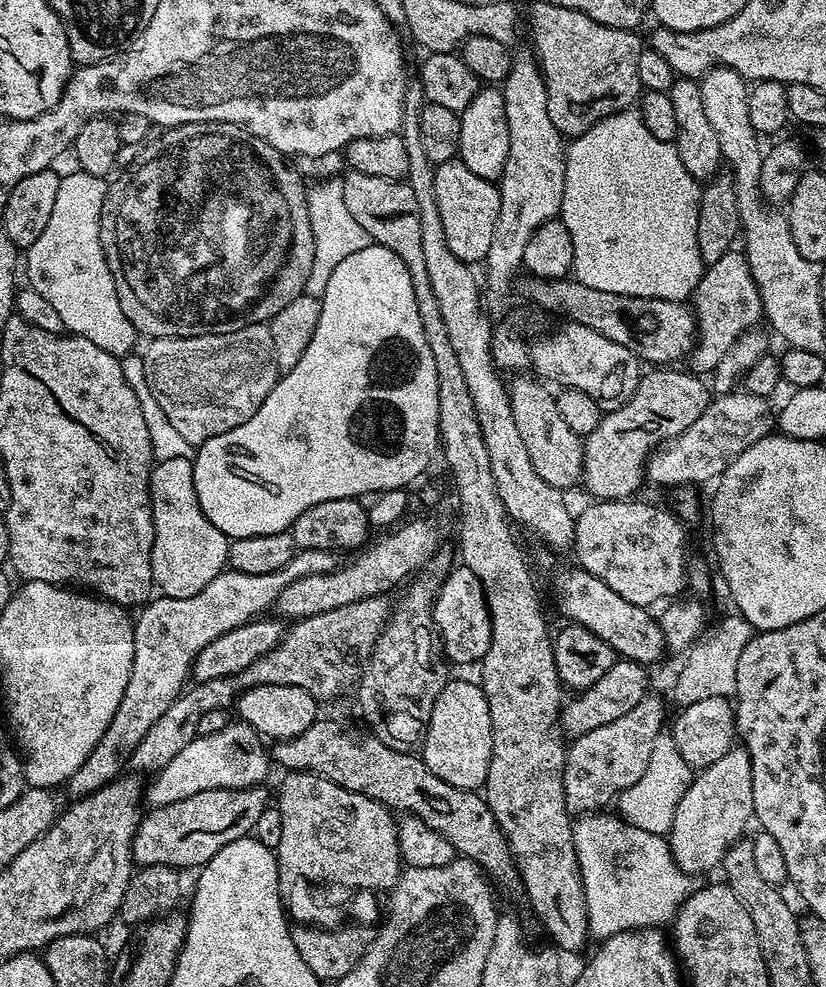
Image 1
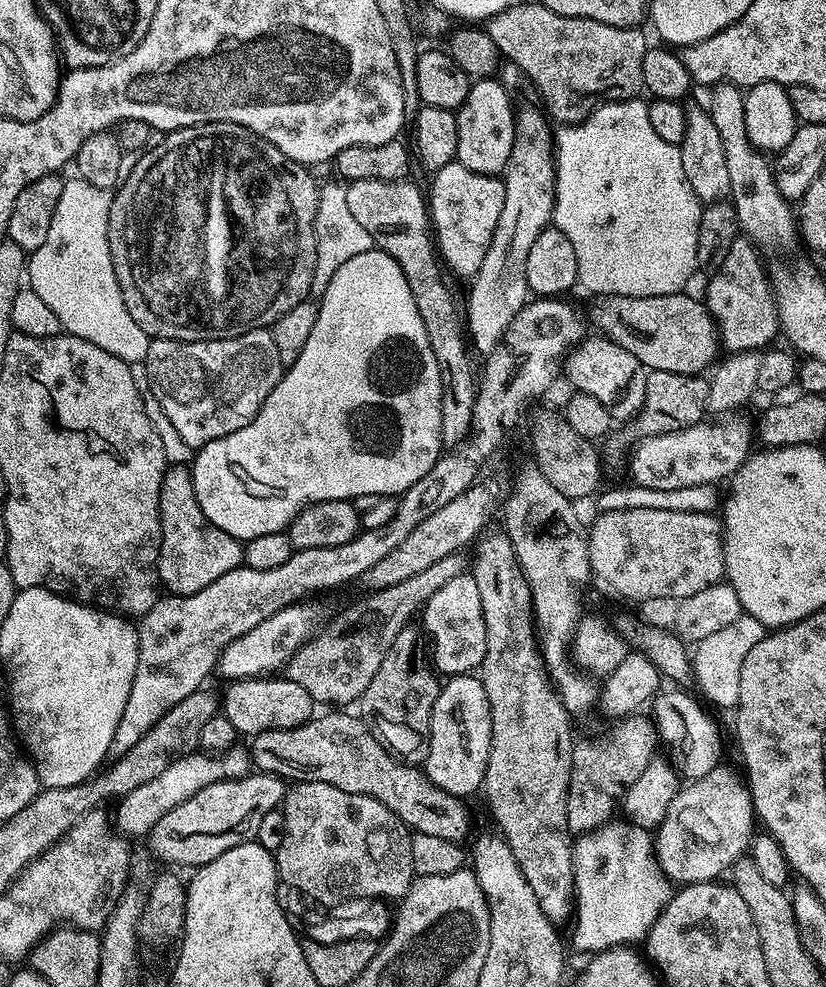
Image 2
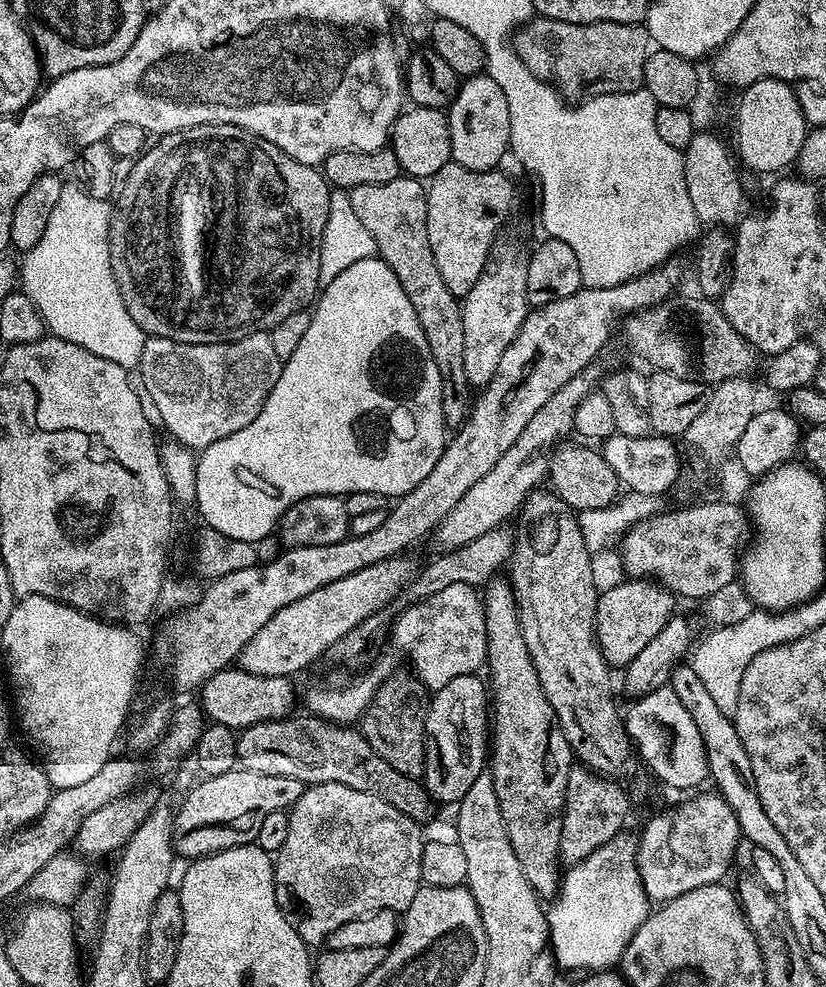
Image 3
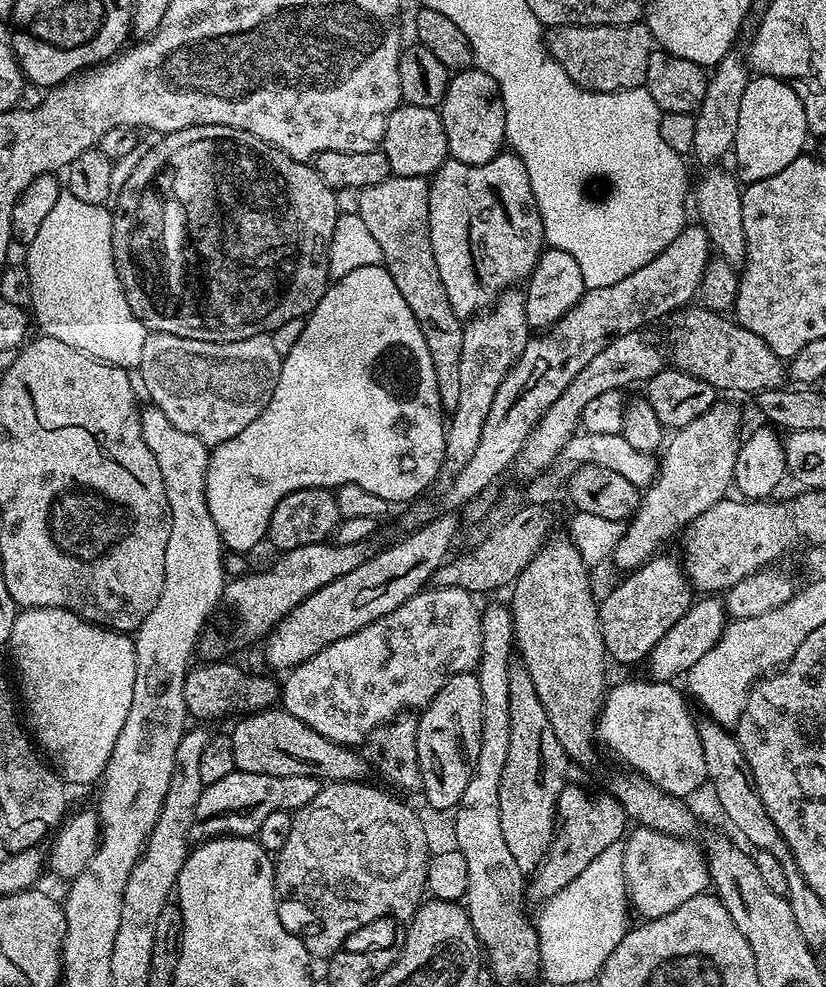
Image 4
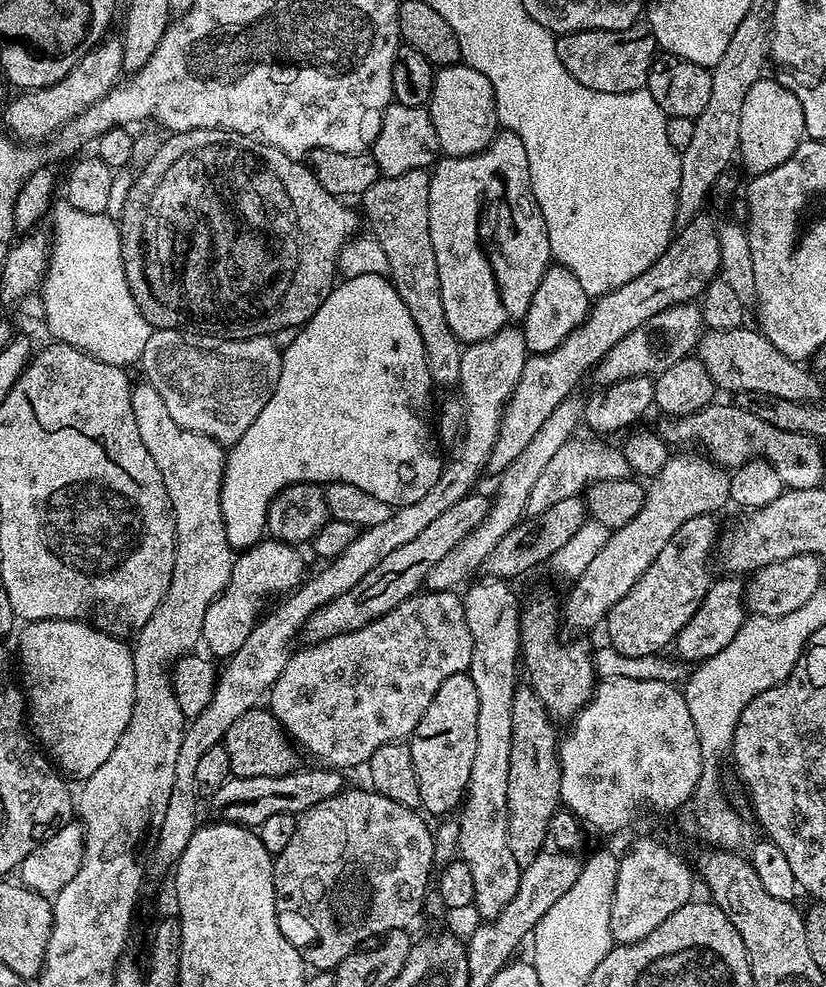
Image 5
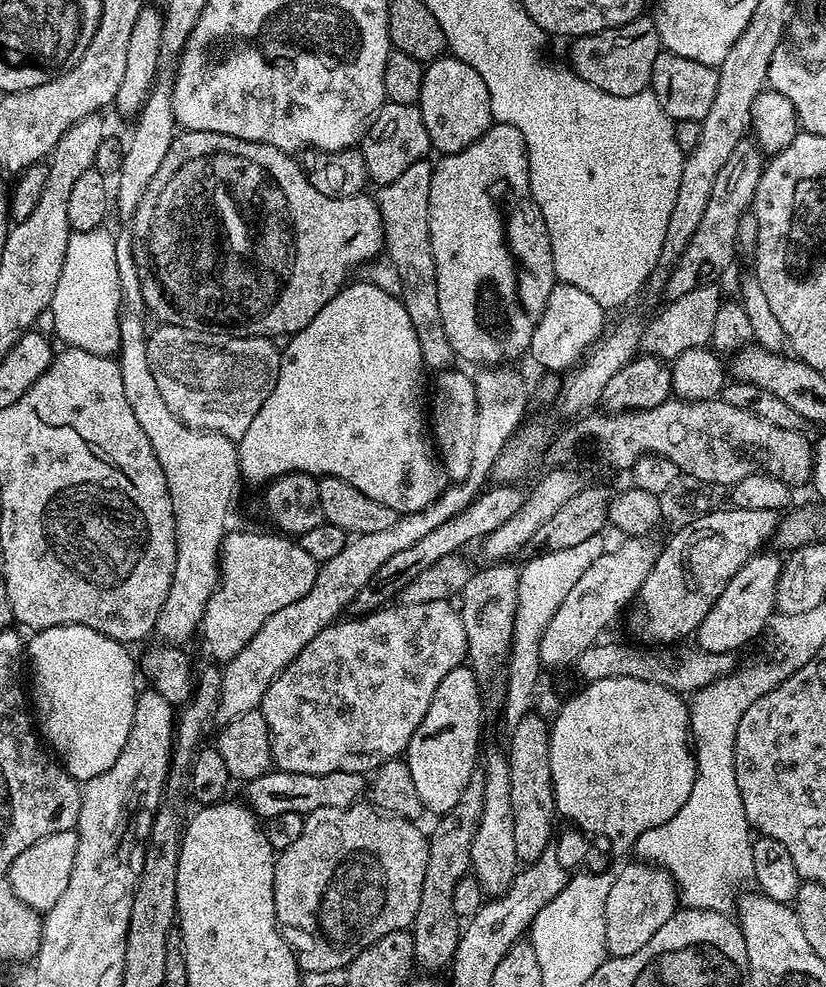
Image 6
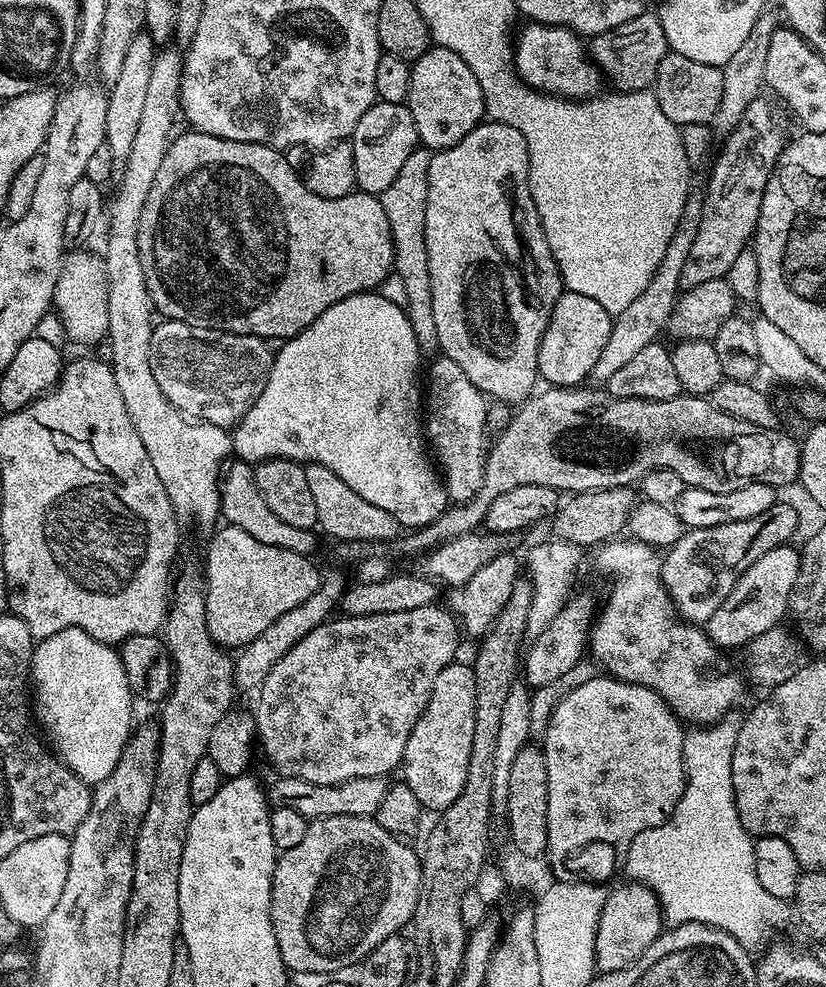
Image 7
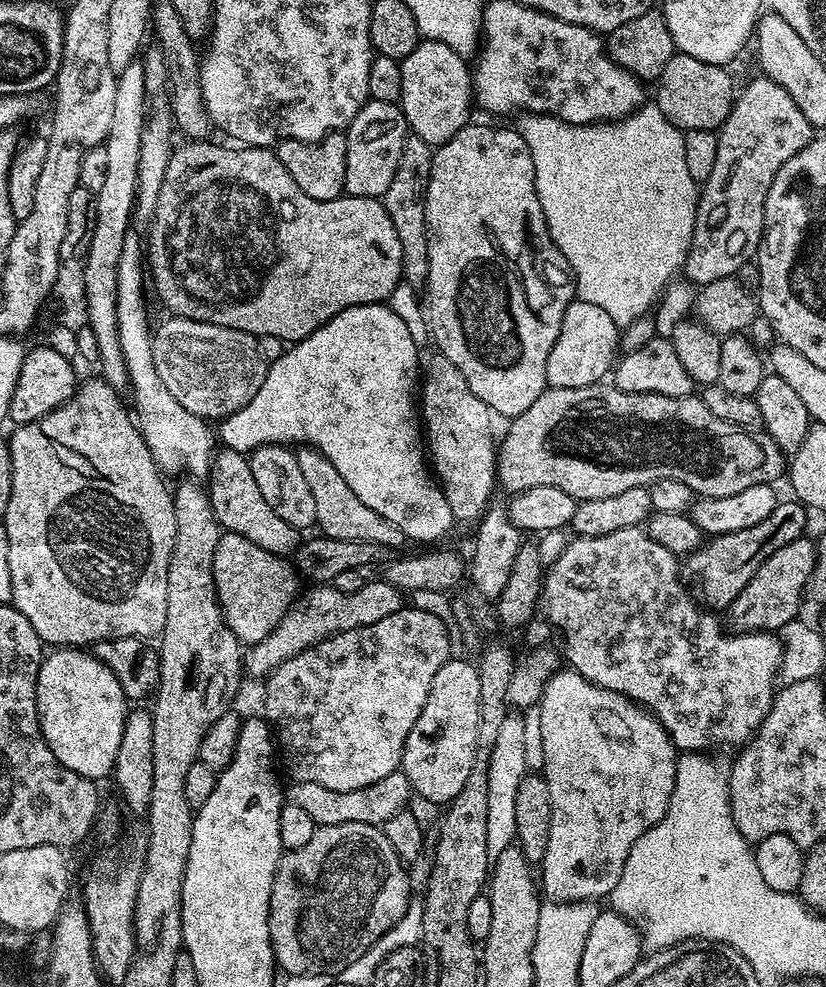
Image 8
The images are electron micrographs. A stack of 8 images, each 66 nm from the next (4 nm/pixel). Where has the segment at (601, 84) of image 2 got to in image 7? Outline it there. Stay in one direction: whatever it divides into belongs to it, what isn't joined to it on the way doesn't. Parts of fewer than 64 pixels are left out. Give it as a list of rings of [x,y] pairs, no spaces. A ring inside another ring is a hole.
[[[651,11],[642,13],[630,22],[622,22],[614,30],[591,37],[590,59],[601,73],[620,92],[642,92],[651,89],[656,82],[658,66],[669,51],[666,33],[662,31],[659,15]]]

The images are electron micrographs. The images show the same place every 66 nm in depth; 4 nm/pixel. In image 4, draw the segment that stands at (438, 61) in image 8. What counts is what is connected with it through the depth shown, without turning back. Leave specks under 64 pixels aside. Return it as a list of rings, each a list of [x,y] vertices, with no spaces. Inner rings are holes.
[[[471,66],[455,73],[449,79],[438,111],[442,118],[442,130],[446,130],[446,146],[451,159],[463,164],[485,164],[505,147],[506,114],[498,82],[494,82],[494,78],[481,68]]]

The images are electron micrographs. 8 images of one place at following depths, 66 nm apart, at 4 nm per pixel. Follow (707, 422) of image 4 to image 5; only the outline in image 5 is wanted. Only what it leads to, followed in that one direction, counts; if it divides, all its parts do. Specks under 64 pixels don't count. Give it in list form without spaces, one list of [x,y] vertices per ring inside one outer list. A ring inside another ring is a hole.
[[[692,450],[681,452],[684,452],[681,456],[669,455],[666,466],[647,485],[642,510],[626,526],[609,535],[606,546],[598,550],[590,566],[569,587],[573,588],[568,592],[568,601],[562,604],[562,620],[567,627],[569,624],[572,628],[592,628],[599,620],[601,623],[608,611],[626,596],[630,586],[650,570],[650,562],[658,558],[662,546],[674,538],[683,524],[690,522],[690,518],[719,513],[719,508],[732,500],[732,478],[725,469],[703,454]]]

